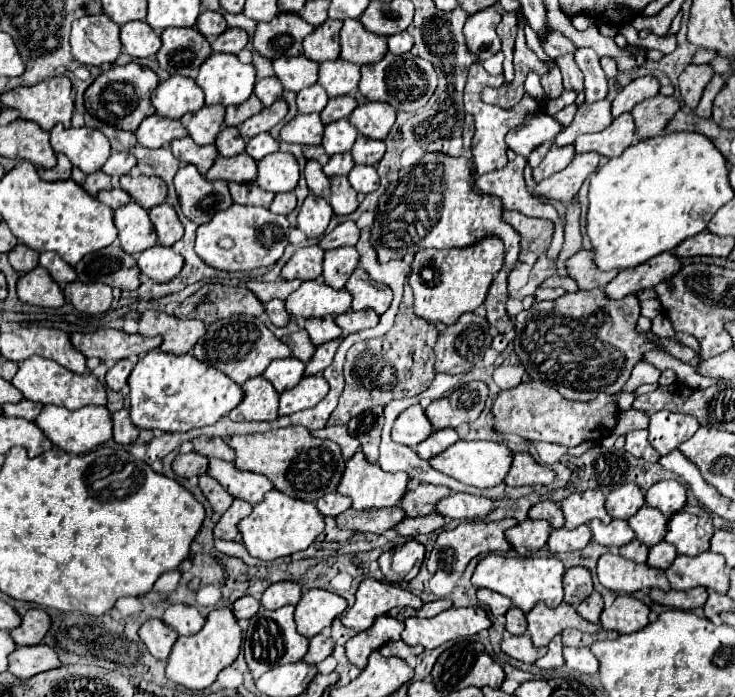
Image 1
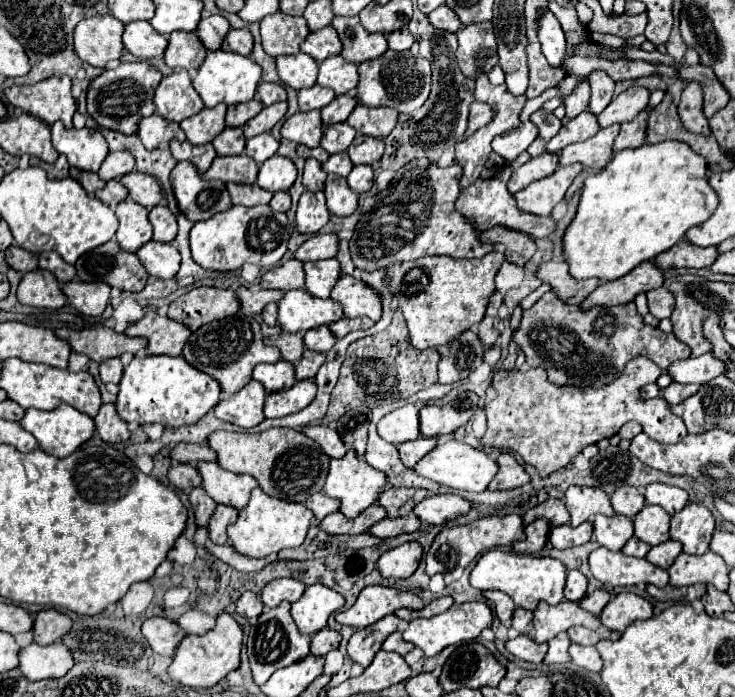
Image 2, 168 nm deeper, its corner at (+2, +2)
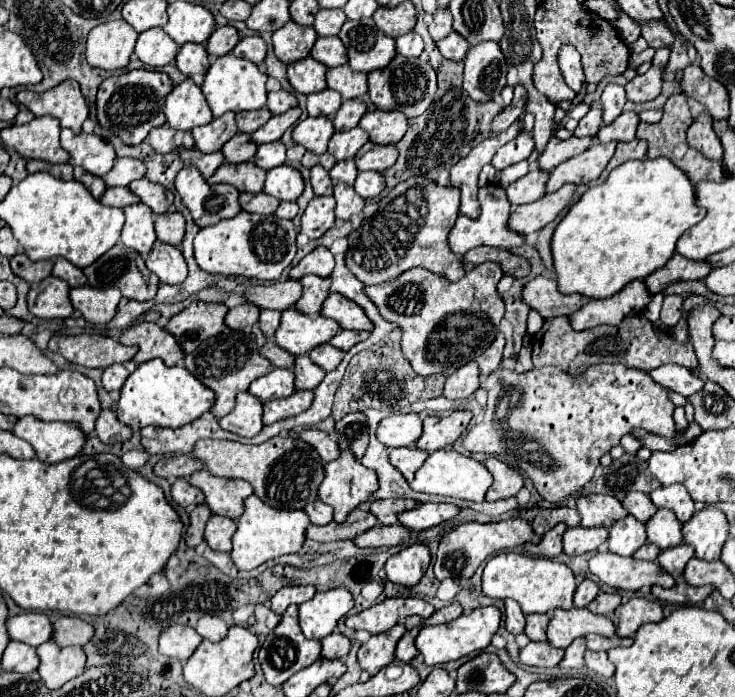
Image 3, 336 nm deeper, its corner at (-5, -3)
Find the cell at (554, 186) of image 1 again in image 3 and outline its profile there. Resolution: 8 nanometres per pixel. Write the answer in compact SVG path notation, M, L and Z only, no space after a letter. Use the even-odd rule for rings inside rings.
M566 183L558 191L546 193L544 197L540 197L534 203L514 207L514 211L510 215L510 221L508 221L510 229L514 229L522 235L540 231L544 225L554 221L562 209L566 209L572 203L574 191L576 191L576 185Z

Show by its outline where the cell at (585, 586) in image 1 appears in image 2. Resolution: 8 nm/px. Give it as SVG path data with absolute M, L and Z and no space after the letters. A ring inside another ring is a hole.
M571 570L567 574L567 586L565 586L565 598L571 602L579 602L587 592L587 578L579 570Z

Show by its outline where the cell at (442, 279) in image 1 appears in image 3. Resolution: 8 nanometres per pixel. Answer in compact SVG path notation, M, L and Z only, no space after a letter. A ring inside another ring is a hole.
M496 263L476 265L456 283L426 269L410 269L394 281L372 285L364 291L378 309L380 303L384 303L384 319L402 327L402 351L418 375L450 375L476 359L498 335L504 317L504 301L496 285L502 275ZM452 315L456 315L456 325L444 325Z

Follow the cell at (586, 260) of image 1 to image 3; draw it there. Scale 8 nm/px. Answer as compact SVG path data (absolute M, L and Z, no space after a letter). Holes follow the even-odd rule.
M538 275L524 285L522 299L532 309L536 309L544 319L558 317L558 315L572 315L586 301L586 297L580 297L580 295L560 293L556 279L550 279L544 275Z

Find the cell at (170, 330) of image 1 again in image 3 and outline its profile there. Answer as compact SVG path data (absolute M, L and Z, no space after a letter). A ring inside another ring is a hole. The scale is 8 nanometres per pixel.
M144 321L144 323L128 327L122 333L120 343L140 347L140 351L134 357L136 363L146 363L154 357L160 357L166 365L176 365L178 361L182 361L186 357L180 349L180 343L176 341L176 337L172 337L172 333L162 329L158 323Z

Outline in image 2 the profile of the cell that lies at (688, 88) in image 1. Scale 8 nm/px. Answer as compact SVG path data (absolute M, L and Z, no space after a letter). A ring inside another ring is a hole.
M685 84L681 104L679 104L679 118L685 130L709 136L709 124L703 114L703 92L699 84Z

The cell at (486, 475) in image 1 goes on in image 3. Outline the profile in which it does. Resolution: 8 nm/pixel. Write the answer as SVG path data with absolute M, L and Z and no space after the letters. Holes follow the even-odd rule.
M444 447L444 449L438 449L436 453L430 453L424 465L416 471L414 481L410 483L414 491L432 493L432 495L450 495L450 497L460 497L468 501L484 501L490 485L492 485L492 475L488 473L486 465L476 461L474 457L456 453L452 447Z

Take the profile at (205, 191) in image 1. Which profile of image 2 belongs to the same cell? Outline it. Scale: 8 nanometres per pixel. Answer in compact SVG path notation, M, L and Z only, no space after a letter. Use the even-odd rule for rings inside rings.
M177 162L171 172L171 184L181 212L191 222L207 220L231 208L225 184L221 180L203 180L191 162Z

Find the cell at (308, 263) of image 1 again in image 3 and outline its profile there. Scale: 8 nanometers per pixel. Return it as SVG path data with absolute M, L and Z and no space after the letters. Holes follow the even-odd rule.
M298 279L278 281L272 285L254 285L248 287L244 293L244 299L262 307L262 309L278 309L284 311L288 307L294 307L300 299L302 285Z

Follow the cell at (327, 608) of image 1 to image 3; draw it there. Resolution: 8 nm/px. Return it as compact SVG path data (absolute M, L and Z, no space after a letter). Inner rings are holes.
M330 589L316 593L310 601L302 603L300 627L308 639L324 639L330 635L340 617L344 617L354 607L352 595L346 589Z

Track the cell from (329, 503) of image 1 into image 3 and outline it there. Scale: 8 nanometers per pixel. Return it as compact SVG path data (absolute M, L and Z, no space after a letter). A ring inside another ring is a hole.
M320 499L310 503L310 505L306 505L304 511L310 515L312 525L328 525L332 521L332 507L324 505Z

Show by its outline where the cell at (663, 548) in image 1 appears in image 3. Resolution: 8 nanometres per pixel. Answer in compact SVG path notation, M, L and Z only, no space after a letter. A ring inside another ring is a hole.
M678 545L678 547L670 547L670 549L664 549L658 557L658 563L674 577L674 579L680 579L682 573L684 573L684 567L688 563L688 559L694 557L694 549L690 545Z

